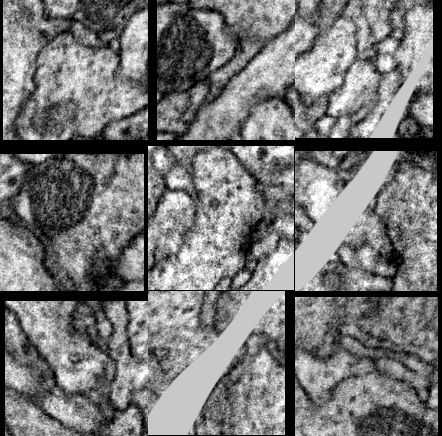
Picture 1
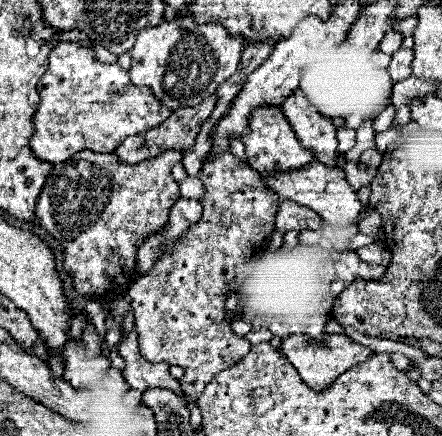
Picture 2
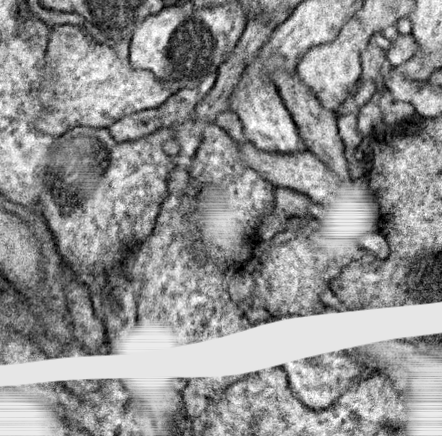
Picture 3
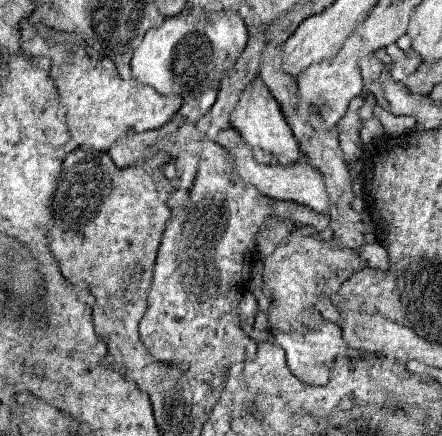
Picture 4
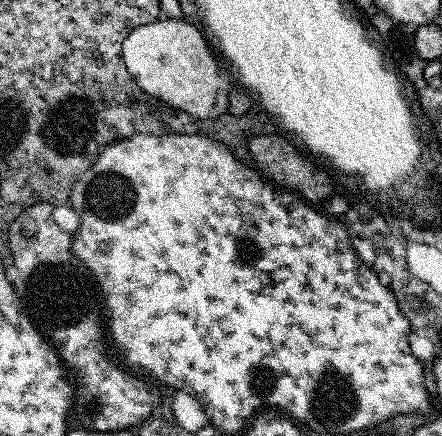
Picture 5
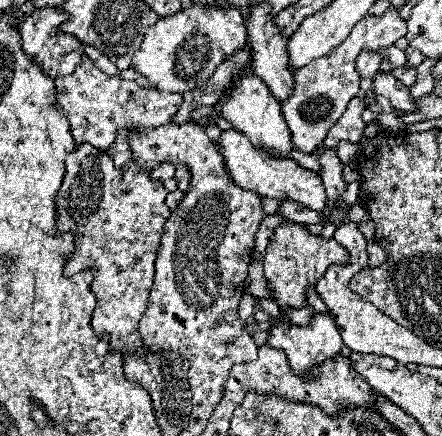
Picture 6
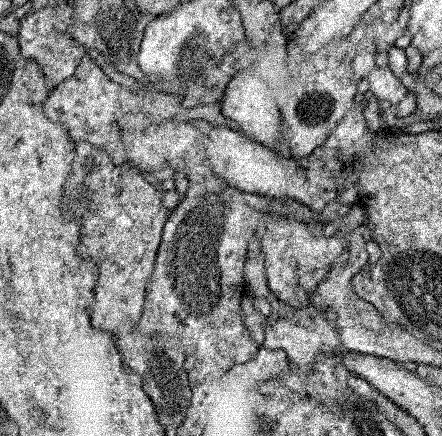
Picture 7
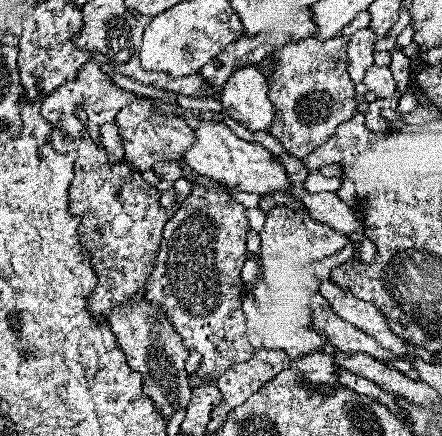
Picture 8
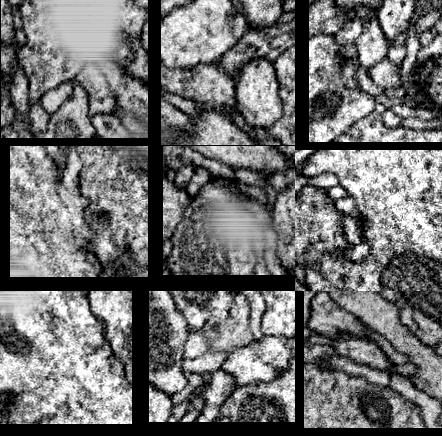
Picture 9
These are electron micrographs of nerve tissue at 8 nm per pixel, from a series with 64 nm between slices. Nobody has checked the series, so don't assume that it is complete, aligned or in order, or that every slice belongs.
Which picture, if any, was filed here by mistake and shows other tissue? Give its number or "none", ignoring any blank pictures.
5

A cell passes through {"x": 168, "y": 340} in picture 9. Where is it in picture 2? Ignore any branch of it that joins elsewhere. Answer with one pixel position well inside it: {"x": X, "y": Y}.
{"x": 174, "y": 430}

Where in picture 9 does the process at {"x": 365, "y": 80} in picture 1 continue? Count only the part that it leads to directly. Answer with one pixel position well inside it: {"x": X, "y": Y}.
{"x": 373, "y": 47}

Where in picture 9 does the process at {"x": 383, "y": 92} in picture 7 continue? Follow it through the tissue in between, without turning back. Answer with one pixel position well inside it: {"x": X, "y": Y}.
{"x": 387, "y": 75}

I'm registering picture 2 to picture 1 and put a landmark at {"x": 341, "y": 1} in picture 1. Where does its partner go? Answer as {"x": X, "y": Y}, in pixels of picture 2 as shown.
{"x": 355, "y": 11}

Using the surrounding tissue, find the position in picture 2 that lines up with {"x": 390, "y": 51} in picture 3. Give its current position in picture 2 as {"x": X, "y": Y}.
{"x": 392, "y": 67}

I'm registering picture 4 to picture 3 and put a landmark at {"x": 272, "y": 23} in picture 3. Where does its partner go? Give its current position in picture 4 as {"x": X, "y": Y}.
{"x": 274, "y": 42}

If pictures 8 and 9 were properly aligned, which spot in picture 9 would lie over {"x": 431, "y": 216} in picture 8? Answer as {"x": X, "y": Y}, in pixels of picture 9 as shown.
{"x": 431, "y": 220}

